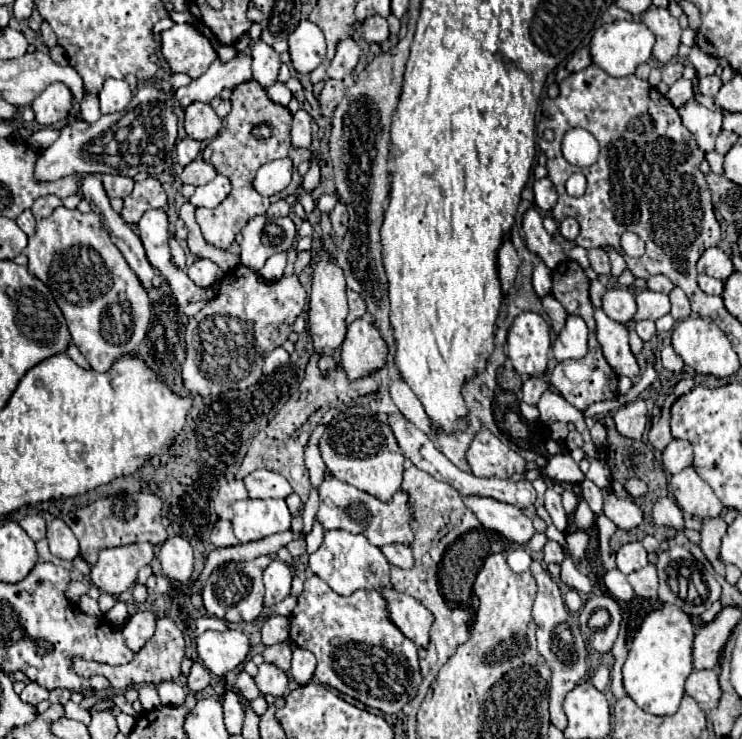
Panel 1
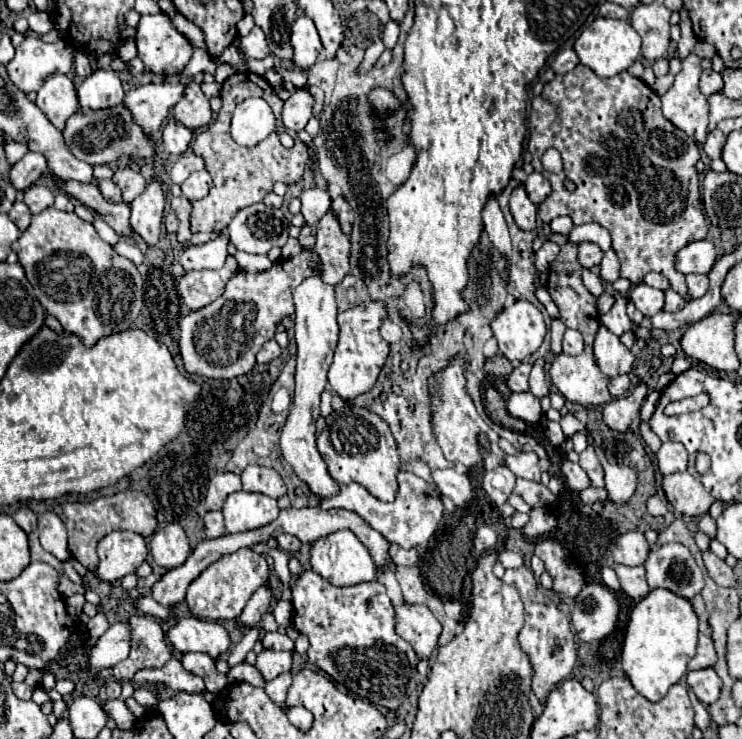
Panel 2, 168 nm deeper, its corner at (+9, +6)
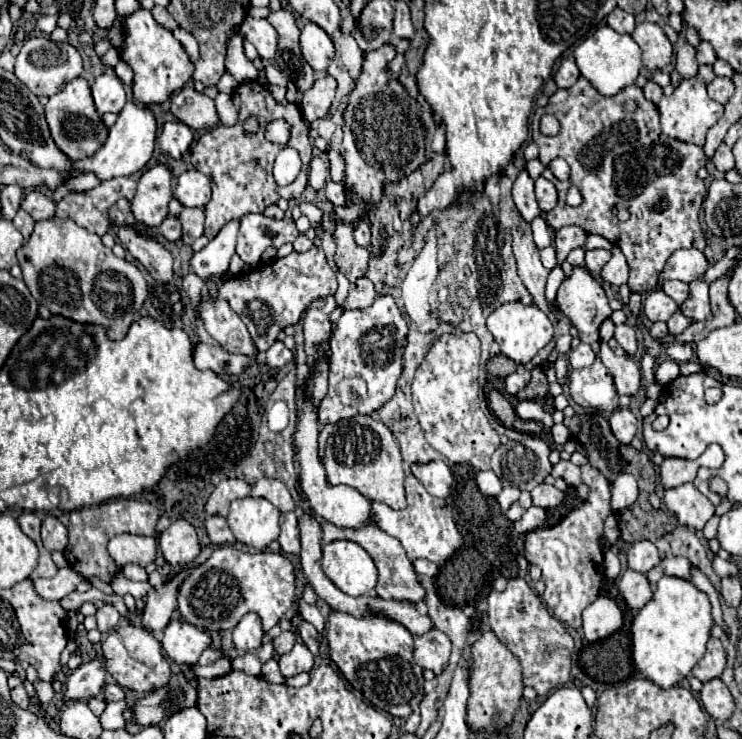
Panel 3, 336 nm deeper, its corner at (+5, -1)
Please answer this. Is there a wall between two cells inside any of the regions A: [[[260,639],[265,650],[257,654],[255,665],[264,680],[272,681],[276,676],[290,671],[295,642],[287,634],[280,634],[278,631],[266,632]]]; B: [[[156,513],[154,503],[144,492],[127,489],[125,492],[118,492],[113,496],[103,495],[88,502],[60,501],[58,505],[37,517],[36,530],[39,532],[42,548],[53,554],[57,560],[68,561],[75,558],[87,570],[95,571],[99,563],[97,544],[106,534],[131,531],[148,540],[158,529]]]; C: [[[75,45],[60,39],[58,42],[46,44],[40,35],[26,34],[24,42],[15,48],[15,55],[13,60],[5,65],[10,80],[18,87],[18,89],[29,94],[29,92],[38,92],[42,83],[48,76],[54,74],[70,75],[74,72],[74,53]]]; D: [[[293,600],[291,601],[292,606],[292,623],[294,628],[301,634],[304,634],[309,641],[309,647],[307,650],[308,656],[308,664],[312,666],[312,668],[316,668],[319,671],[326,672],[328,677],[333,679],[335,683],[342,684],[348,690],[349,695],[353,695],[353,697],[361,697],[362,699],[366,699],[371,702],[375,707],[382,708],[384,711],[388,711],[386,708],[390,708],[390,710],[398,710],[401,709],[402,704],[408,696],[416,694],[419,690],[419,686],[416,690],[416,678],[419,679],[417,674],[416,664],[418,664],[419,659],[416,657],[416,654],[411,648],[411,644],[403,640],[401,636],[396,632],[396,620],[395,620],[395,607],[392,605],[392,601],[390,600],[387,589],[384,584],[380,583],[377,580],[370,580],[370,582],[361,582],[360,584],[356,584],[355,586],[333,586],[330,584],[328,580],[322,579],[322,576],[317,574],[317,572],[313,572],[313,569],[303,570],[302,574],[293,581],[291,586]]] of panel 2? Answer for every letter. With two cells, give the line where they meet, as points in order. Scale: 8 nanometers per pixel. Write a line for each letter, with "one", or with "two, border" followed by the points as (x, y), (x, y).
A: two, border (265, 649), (279, 650), (292, 651)
B: two, border (50, 509), (65, 526), (67, 550), (71, 557)
C: one
D: one

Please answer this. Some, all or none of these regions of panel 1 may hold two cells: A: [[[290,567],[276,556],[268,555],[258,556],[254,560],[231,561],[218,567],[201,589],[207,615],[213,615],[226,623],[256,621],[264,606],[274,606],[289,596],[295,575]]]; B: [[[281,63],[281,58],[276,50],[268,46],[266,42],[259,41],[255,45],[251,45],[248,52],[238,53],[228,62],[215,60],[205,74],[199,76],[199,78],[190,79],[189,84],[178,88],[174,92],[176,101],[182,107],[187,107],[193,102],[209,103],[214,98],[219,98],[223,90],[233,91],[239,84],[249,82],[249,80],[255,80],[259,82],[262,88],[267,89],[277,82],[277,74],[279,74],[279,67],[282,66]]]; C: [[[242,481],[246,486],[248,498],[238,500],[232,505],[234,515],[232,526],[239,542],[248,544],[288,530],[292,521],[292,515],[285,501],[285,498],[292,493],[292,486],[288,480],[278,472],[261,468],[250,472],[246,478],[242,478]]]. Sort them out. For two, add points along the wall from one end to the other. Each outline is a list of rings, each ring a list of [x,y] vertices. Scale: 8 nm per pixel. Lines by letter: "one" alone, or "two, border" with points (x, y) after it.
A: two, border (273, 557), (261, 576), (265, 590), (263, 596), (264, 605)
B: two, border (249, 51), (251, 65), (252, 79)
C: two, border (248, 497), (282, 497), (284, 499)

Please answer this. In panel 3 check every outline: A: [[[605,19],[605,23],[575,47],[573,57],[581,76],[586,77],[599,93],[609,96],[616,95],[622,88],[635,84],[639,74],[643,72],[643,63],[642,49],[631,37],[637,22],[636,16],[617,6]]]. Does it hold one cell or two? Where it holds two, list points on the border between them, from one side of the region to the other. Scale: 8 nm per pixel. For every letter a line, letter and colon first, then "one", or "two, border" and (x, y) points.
A: two, border (605, 23), (619, 32), (628, 32), (630, 34)

